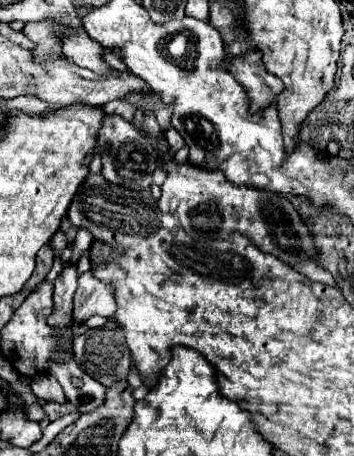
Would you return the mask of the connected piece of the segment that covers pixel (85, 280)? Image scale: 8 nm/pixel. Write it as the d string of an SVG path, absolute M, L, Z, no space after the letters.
M93 269L79 275L73 319L83 323L91 315L113 317L115 309L117 309L117 301L113 299L113 285L105 285L103 281L97 281L97 277L93 277Z

